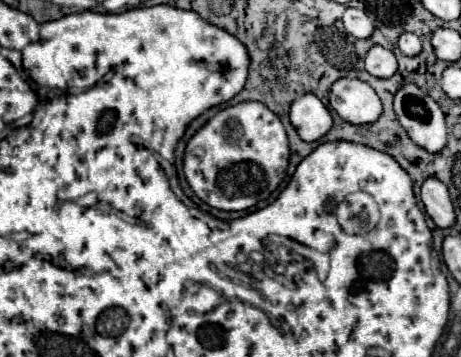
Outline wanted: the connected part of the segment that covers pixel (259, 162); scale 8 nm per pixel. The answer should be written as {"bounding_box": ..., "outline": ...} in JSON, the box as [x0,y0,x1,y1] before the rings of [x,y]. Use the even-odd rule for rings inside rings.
{"bounding_box":[184,102,288,212],"outline":[[[242,102],[220,110],[190,138],[184,156],[184,176],[196,196],[208,206],[226,212],[246,210],[266,200],[280,186],[286,178],[288,158],[288,136],[278,116],[262,102]],[[230,120],[238,122],[238,132],[226,130]]]}

